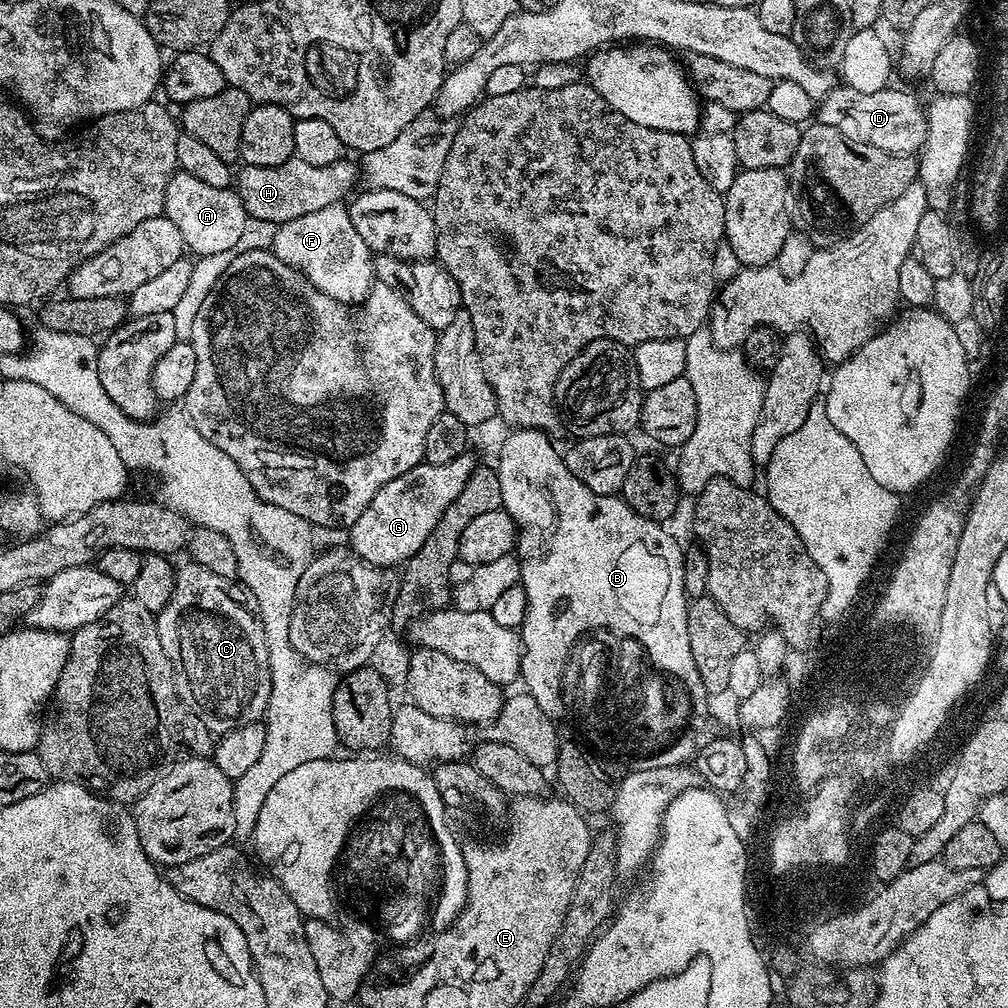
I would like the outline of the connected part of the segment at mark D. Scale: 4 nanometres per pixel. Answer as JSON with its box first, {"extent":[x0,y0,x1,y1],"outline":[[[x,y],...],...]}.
{"extent":[817,84,927,155],"outline":[[[838,84],[819,101],[817,108],[819,123],[841,130],[850,141],[873,145],[888,153],[915,155],[922,150],[927,139],[927,111],[914,95],[895,86],[867,94]]]}

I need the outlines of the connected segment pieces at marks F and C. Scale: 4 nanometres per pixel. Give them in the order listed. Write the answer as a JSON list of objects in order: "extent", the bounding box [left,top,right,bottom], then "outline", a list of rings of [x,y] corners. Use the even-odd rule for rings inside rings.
[{"extent":[270,203,375,306],"outline":[[[343,203],[279,225],[270,248],[280,261],[298,269],[320,292],[349,306],[362,304],[375,281],[374,254],[356,231],[349,207]]]},{"extent":[155,562,272,734],"outline":[[[185,562],[176,568],[174,594],[161,612],[155,613],[162,650],[170,658],[180,701],[204,723],[209,733],[223,734],[259,721],[268,711],[272,675],[266,650],[266,634],[258,610],[258,598],[236,580],[218,578],[202,566]]]}]

